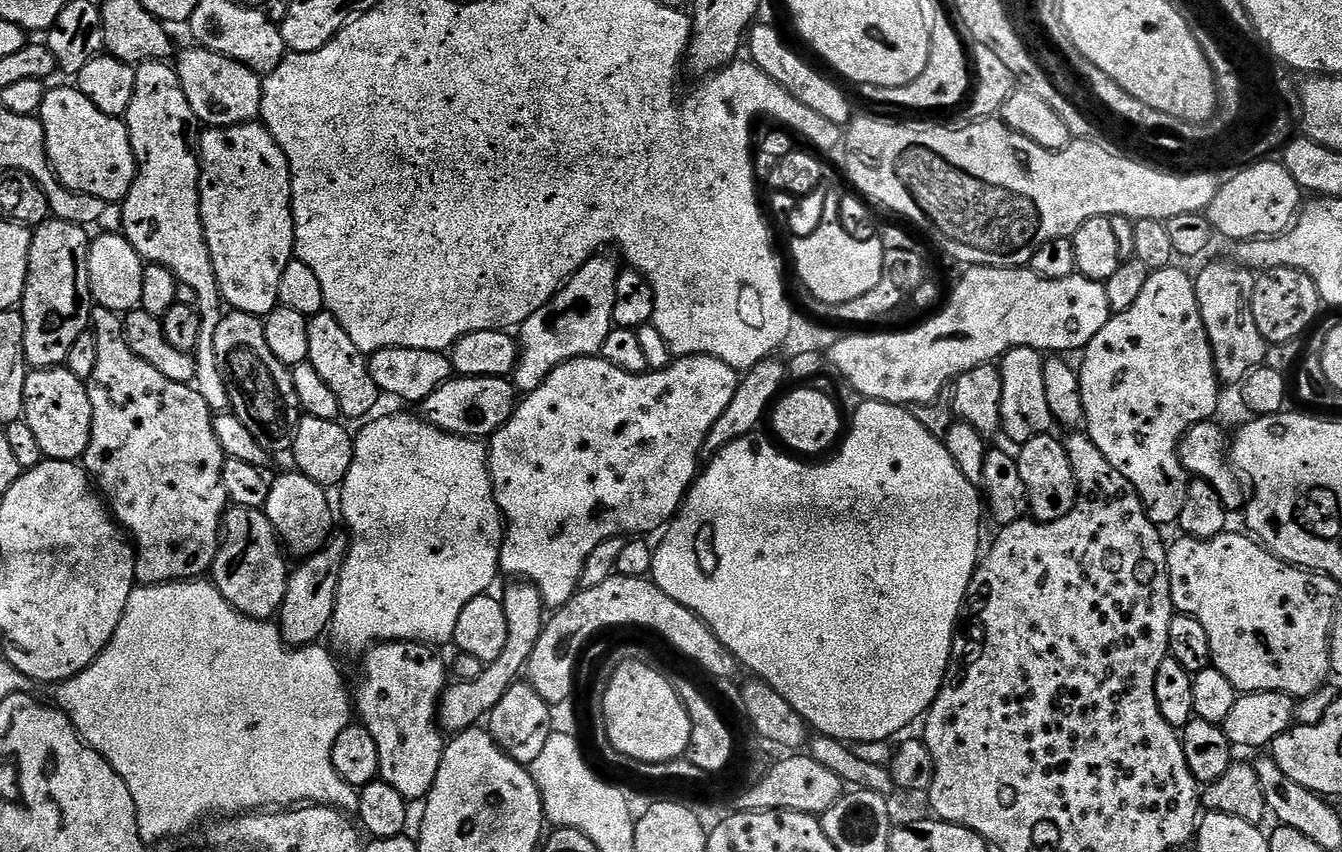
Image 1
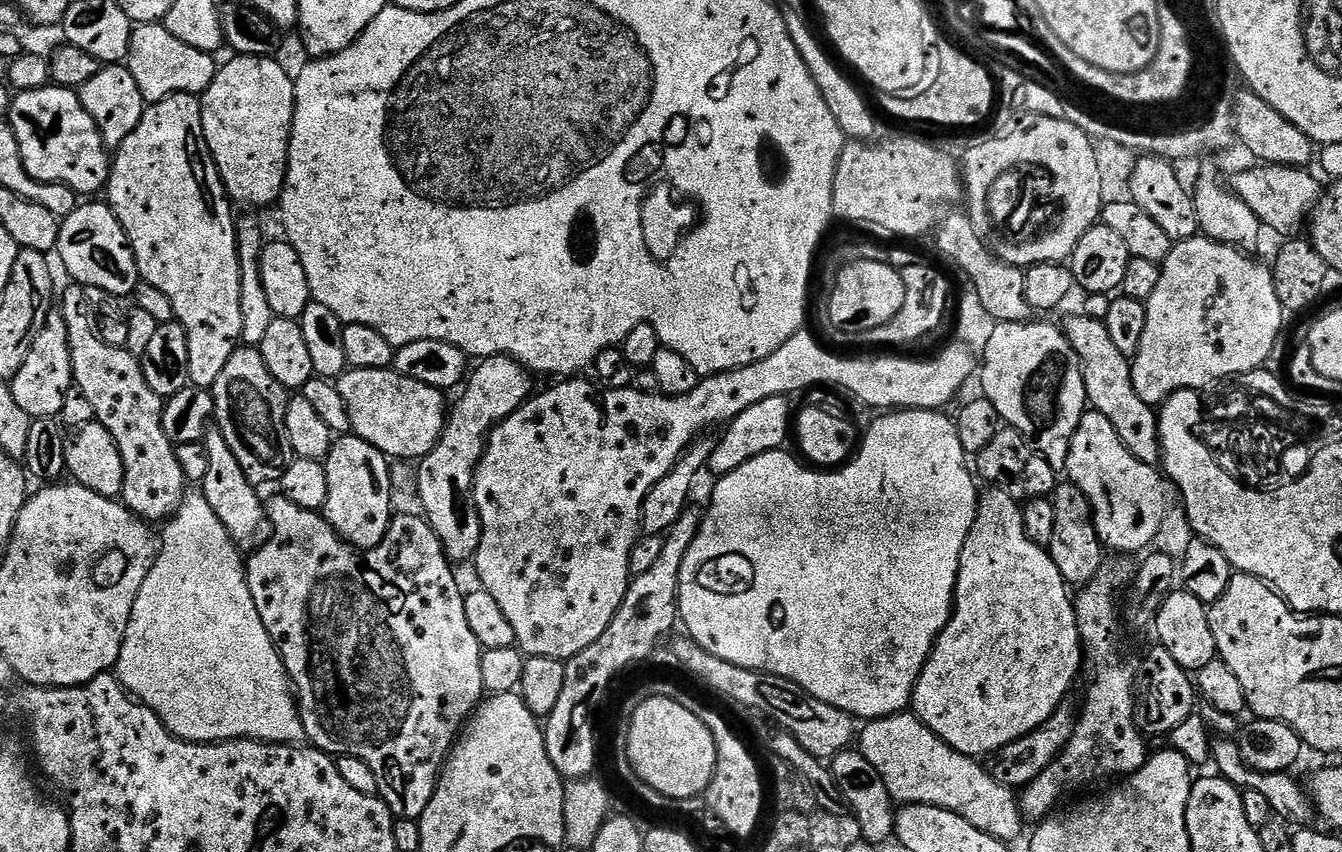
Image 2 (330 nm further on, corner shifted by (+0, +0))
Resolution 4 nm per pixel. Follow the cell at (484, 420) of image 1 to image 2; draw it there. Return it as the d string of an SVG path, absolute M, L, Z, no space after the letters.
M348 368L335 385L342 394L342 402L346 402L354 435L370 442L370 446L393 461L419 462L440 441L450 415L441 389L406 378L392 368Z

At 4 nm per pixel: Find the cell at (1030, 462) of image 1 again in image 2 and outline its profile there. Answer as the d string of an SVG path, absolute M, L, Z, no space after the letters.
M1057 483L1056 491L1050 497L1054 506L1054 538L1050 545L1054 566L1070 586L1086 586L1105 567L1105 549L1100 543L1092 521L1092 507L1077 484Z

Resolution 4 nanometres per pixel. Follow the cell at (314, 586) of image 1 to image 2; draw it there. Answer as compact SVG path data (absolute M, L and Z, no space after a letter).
M344 434L333 443L323 466L328 483L328 501L324 503L322 512L328 525L353 549L377 548L394 519L389 457L370 446L370 442L354 434Z

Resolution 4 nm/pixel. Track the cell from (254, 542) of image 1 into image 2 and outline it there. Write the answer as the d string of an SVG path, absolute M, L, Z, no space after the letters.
M219 430L209 431L202 443L206 446L206 454L210 454L210 470L206 470L202 495L206 502L210 502L210 506L214 506L214 512L218 518L222 518L226 530L238 534L239 547L244 550L255 549L266 532L266 504L260 501L256 493L259 492L257 485L248 481L243 466L238 458L234 458L234 450L226 446L226 438Z

